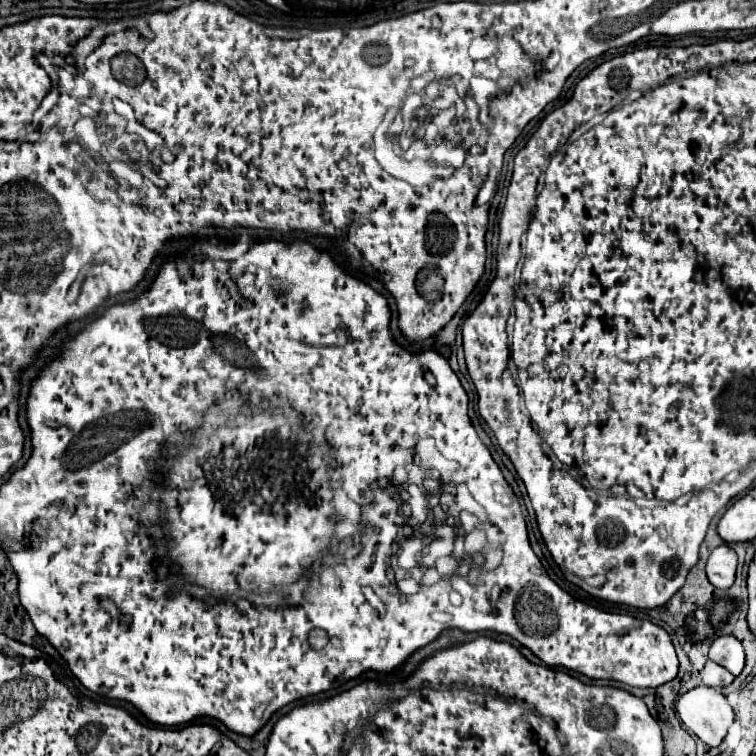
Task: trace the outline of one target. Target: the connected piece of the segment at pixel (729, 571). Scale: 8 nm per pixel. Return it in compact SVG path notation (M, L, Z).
M722 544L710 552L706 560L706 576L710 584L720 590L726 590L734 584L736 552L728 544Z

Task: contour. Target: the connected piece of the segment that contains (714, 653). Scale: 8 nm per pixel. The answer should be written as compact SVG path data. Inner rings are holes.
M720 636L710 646L710 660L722 664L734 676L738 676L744 668L744 648L734 636Z

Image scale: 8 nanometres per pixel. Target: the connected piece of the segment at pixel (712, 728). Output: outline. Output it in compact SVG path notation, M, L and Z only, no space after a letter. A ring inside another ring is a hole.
M698 686L688 690L678 698L674 710L682 728L706 746L720 746L734 722L732 706L716 688Z

